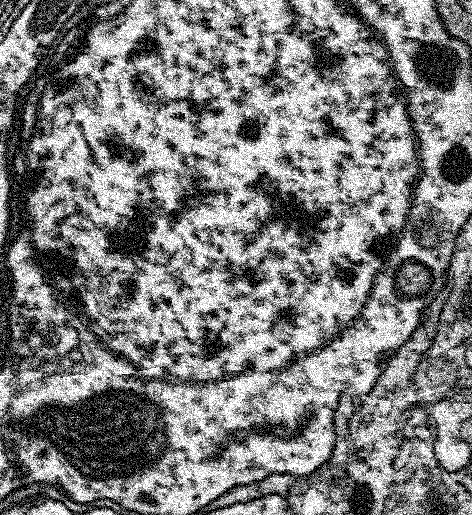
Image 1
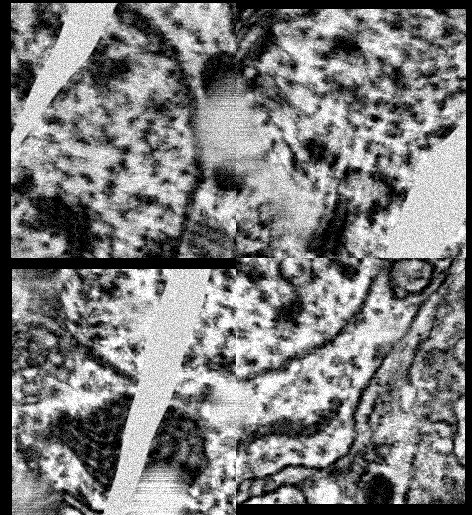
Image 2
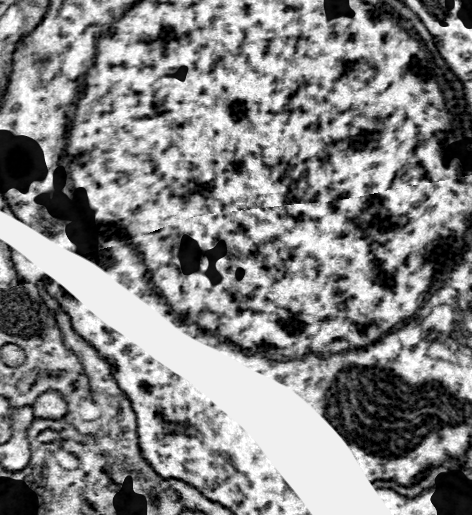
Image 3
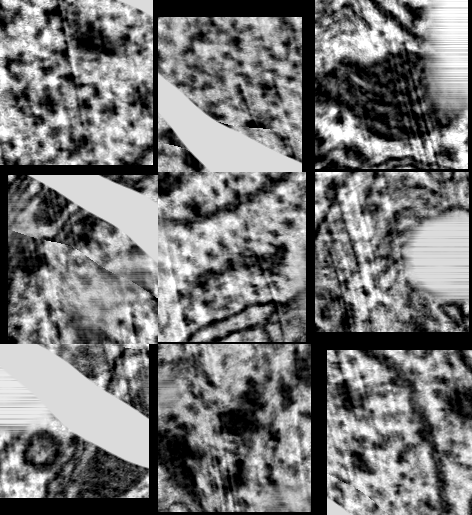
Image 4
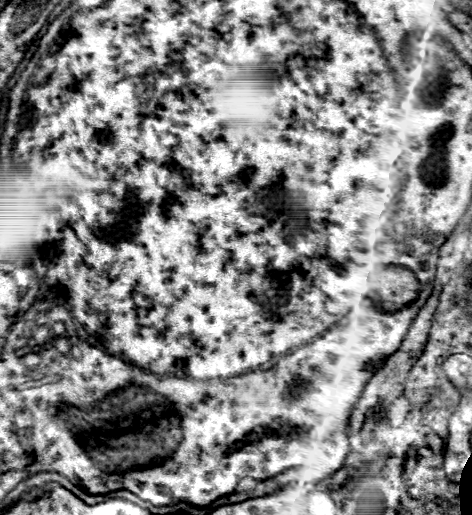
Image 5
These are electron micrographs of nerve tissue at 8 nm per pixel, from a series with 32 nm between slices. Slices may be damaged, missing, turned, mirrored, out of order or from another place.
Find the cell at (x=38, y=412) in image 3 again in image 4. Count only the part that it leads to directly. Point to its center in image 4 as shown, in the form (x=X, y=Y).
(x=407, y=223)

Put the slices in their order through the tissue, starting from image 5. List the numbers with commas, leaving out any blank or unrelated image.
5, 2, 1, 4, 3

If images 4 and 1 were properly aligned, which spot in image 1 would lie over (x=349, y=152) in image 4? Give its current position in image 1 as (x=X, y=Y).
(x=55, y=486)

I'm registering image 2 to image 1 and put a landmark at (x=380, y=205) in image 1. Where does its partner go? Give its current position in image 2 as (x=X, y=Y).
(x=155, y=212)

